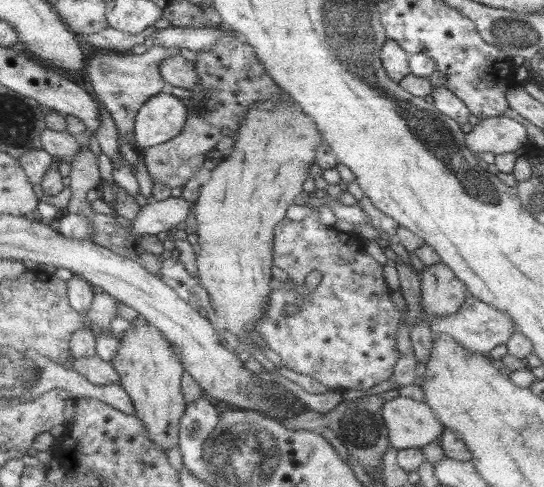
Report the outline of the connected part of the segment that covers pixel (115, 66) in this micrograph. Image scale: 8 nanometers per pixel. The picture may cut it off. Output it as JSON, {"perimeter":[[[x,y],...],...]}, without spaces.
{"perimeter":[[[153,45],[143,54],[108,52],[108,54],[96,54],[91,57],[88,65],[85,65],[85,80],[90,81],[90,92],[110,112],[117,129],[117,141],[120,147],[119,155],[122,157],[123,144],[134,143],[133,133],[135,129],[135,115],[142,104],[148,101],[164,87],[165,81],[160,75],[160,64],[168,59],[173,52],[179,52],[180,48],[165,48],[161,45]]]}

